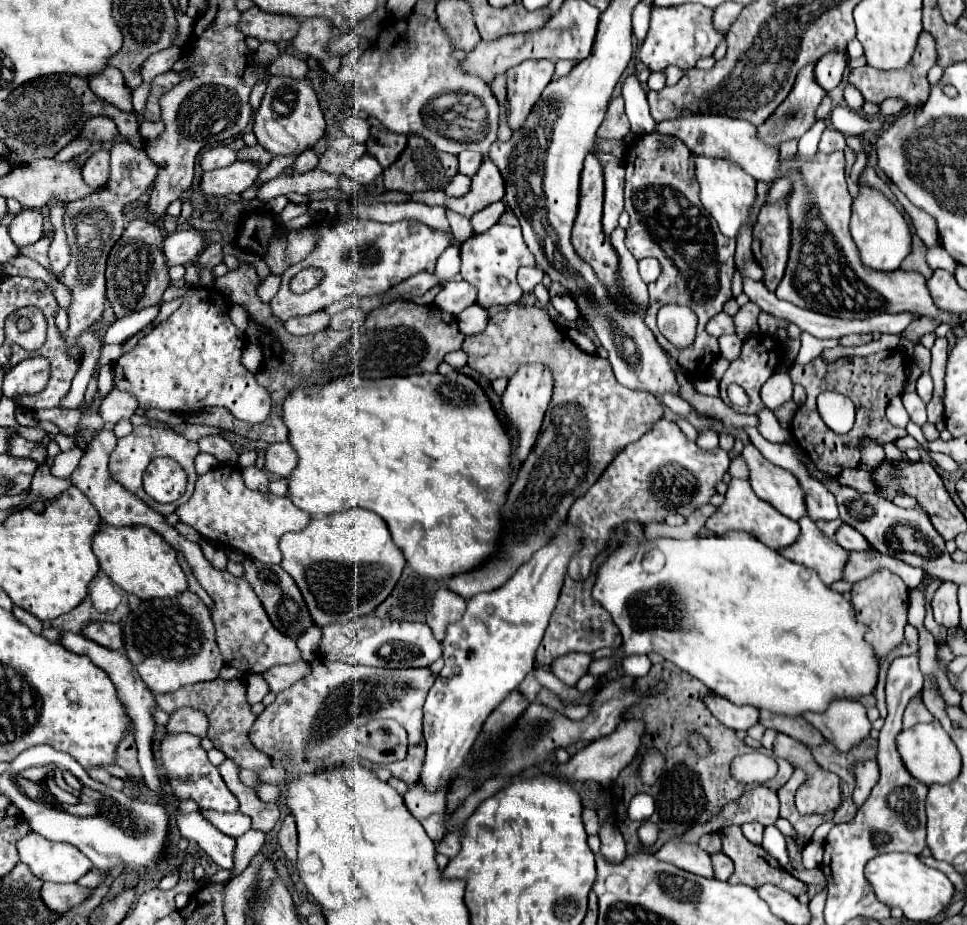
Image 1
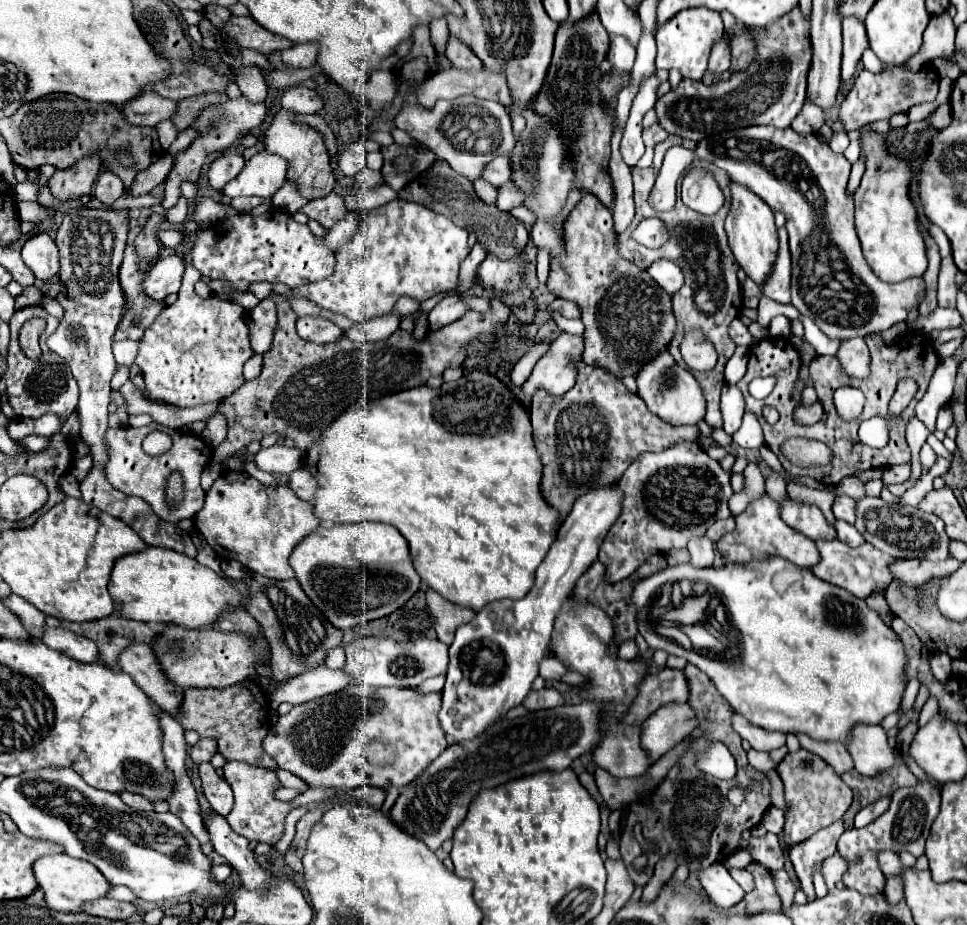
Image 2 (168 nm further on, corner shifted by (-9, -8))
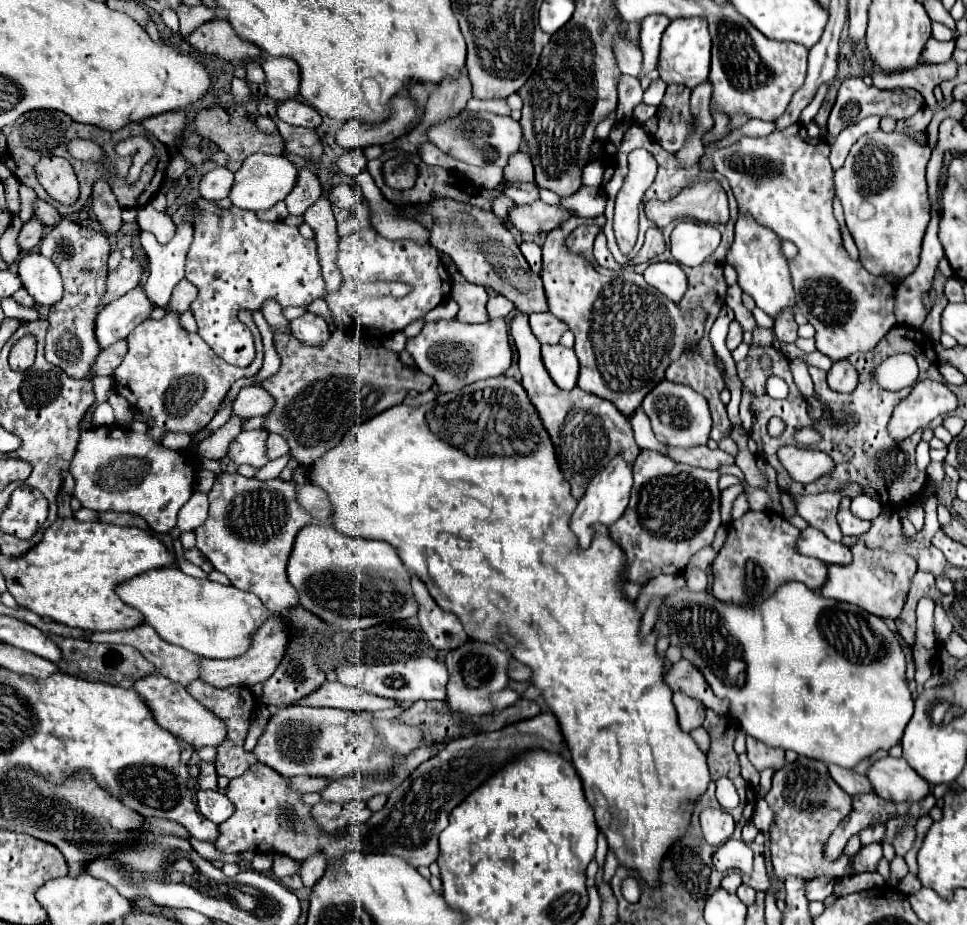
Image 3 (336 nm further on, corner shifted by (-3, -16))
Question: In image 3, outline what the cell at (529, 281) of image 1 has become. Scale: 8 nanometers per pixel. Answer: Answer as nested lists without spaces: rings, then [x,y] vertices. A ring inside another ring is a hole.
[[[522,242],[522,244],[520,244],[520,250],[522,250],[524,258],[528,260],[530,268],[532,268],[534,272],[538,272],[538,274],[540,274],[540,270],[542,270],[542,256],[540,256],[540,246],[538,246],[538,244],[534,244],[534,242]]]

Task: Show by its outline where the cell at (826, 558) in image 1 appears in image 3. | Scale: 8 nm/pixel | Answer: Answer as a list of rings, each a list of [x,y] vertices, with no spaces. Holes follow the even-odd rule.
[[[862,540],[852,546],[852,564],[848,566],[828,566],[828,580],[820,590],[822,596],[856,604],[880,618],[896,620],[906,604],[910,590],[910,580],[916,574],[916,562],[902,550],[888,552],[884,548],[870,548]]]

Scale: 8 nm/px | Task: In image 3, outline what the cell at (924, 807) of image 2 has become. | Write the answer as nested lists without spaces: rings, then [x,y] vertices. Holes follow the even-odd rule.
[[[896,816],[896,818],[888,820],[884,840],[896,848],[896,854],[904,856],[910,850],[914,836],[916,836],[914,824],[916,824],[916,820],[910,820],[910,816]]]

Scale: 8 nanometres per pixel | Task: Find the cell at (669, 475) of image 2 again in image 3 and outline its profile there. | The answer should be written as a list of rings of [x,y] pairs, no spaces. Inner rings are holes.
[[[642,450],[634,462],[634,486],[626,512],[610,526],[610,536],[624,548],[628,560],[628,578],[636,584],[646,584],[658,574],[682,574],[692,554],[710,546],[720,526],[720,472],[678,464],[658,452]]]

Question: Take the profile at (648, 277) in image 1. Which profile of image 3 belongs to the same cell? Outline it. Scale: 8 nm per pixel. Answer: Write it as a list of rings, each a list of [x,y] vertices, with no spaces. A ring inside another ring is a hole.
[[[652,262],[644,270],[644,280],[668,296],[672,302],[680,302],[686,292],[686,274],[676,262]]]

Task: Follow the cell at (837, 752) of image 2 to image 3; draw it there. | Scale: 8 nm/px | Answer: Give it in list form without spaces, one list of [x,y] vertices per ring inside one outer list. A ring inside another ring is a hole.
[[[828,766],[828,770],[830,770],[830,776],[834,776],[836,784],[840,784],[840,788],[842,788],[844,792],[848,792],[850,796],[874,792],[870,780],[868,780],[866,776],[858,776],[854,770],[838,768],[838,766]]]

